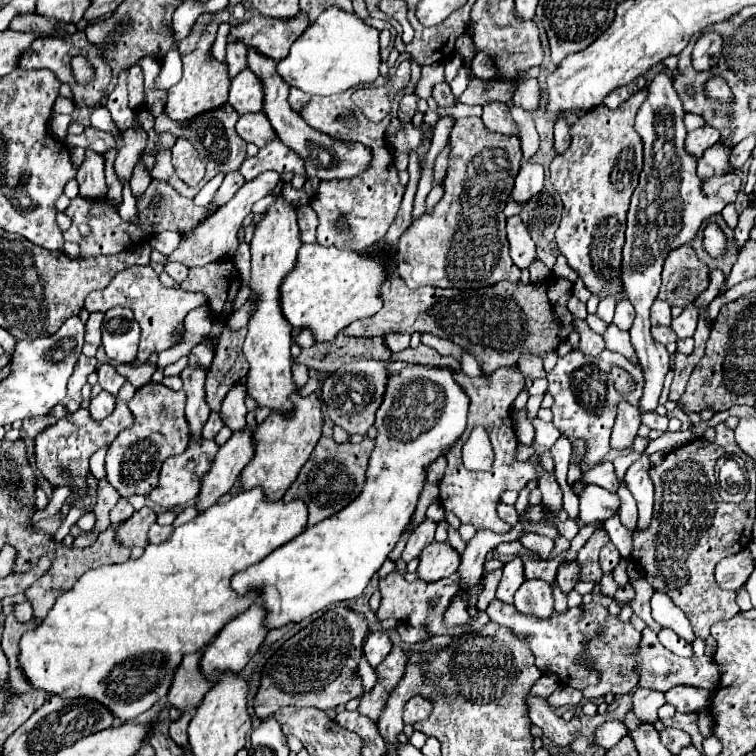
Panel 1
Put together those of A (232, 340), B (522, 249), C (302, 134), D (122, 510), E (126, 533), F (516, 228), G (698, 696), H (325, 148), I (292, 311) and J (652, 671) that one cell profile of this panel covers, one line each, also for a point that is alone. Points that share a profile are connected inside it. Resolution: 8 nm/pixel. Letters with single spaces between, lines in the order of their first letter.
A
B F
C H
D
E
G
I
J

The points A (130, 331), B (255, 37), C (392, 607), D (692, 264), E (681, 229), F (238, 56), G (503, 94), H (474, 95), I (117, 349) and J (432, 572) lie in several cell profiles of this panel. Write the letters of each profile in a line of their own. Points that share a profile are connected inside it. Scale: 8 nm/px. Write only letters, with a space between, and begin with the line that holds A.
A I
B
C
D
E
F
G H
J

